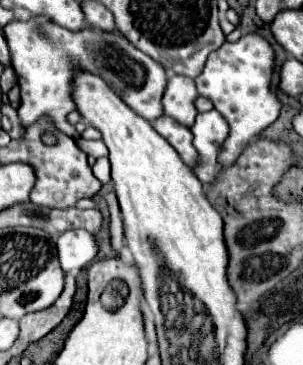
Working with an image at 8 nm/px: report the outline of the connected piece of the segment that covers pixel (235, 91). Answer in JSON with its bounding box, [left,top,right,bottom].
[194,35,280,165]

